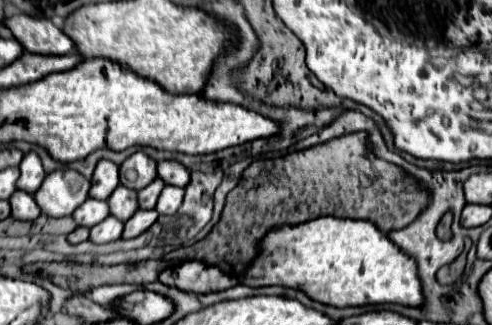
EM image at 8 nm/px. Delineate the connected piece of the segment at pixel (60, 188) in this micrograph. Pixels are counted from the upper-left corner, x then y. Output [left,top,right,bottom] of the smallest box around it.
[34,169,92,217]

